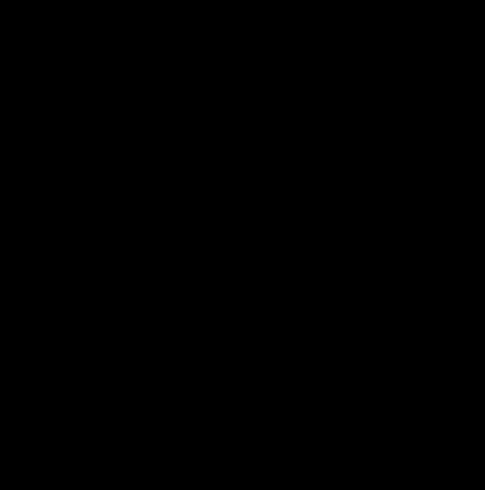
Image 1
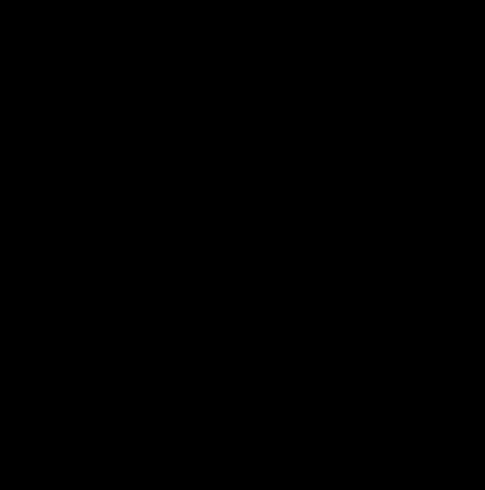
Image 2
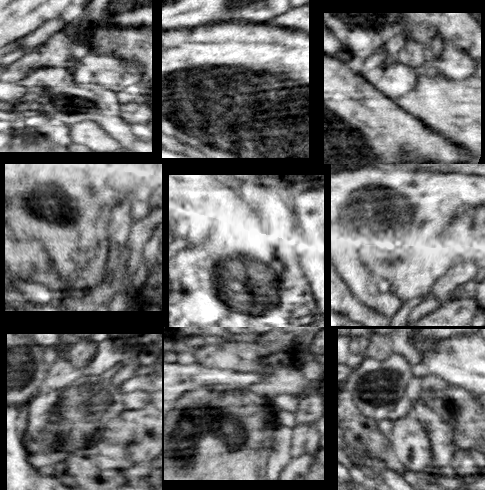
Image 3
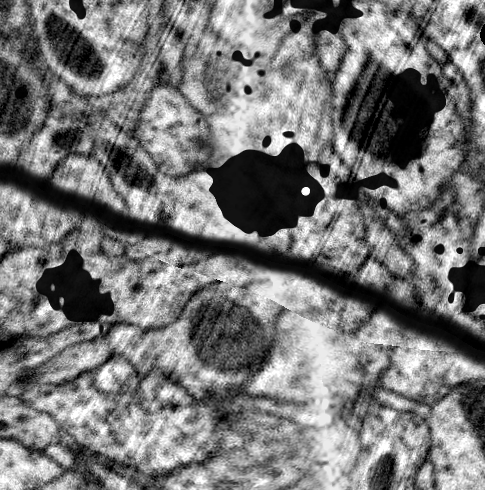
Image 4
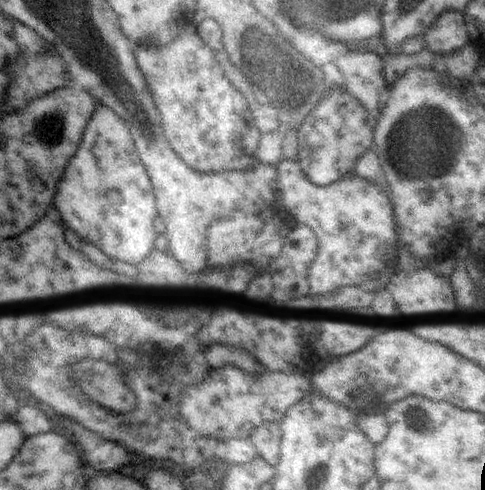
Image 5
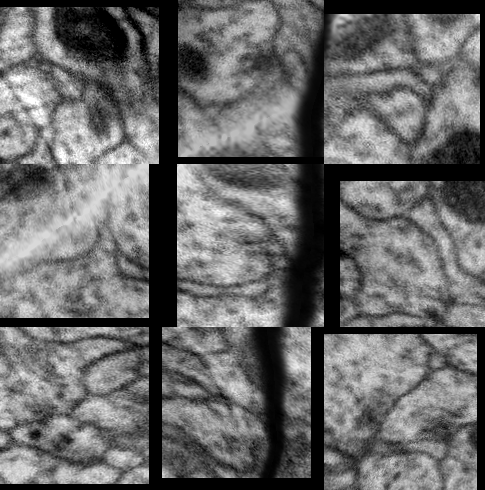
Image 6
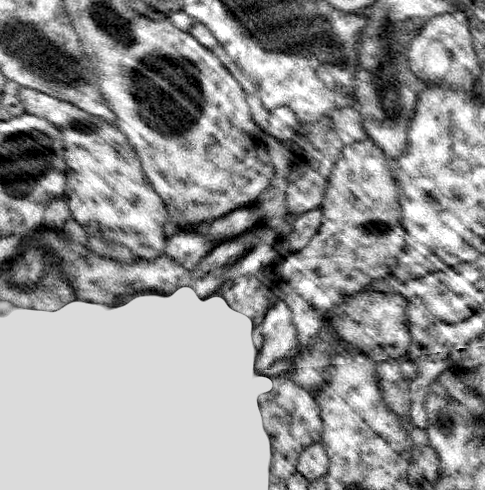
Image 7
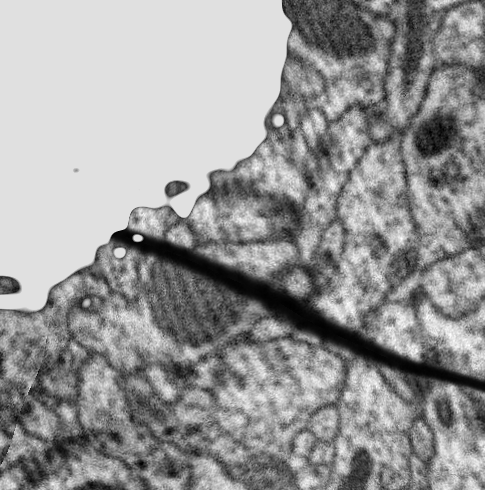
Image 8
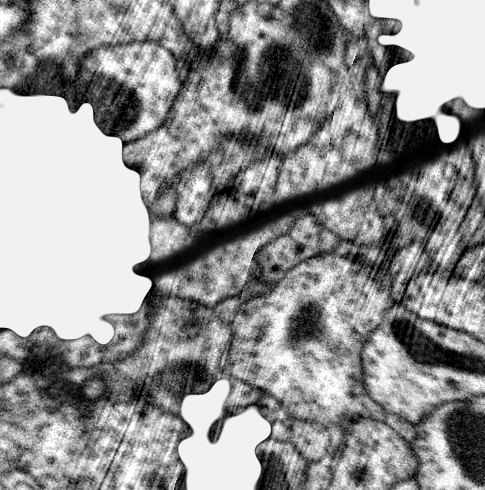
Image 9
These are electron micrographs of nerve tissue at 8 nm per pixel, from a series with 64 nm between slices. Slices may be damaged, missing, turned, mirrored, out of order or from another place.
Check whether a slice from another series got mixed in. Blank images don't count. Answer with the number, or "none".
3

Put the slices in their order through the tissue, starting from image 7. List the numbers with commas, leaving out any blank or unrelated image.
7, 8, 5, 6, 4, 9

